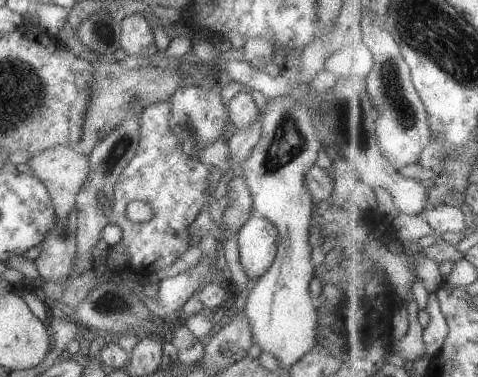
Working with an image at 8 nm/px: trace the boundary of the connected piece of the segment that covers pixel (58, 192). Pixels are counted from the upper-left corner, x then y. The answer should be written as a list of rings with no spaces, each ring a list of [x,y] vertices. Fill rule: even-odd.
[[[56,146],[31,156],[27,161],[28,167],[31,169],[29,173],[42,181],[50,192],[58,222],[68,219],[70,211],[75,208],[76,196],[90,171],[89,159],[90,157],[74,151],[74,148],[70,146]]]

